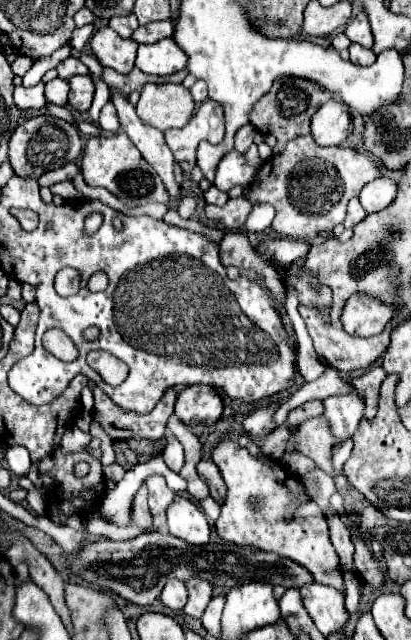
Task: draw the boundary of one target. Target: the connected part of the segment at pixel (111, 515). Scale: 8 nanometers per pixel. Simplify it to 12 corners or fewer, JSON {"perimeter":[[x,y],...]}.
{"perimeter":[[161,456],[137,462],[103,496],[103,518],[127,526],[131,500],[149,474],[169,474]]}

